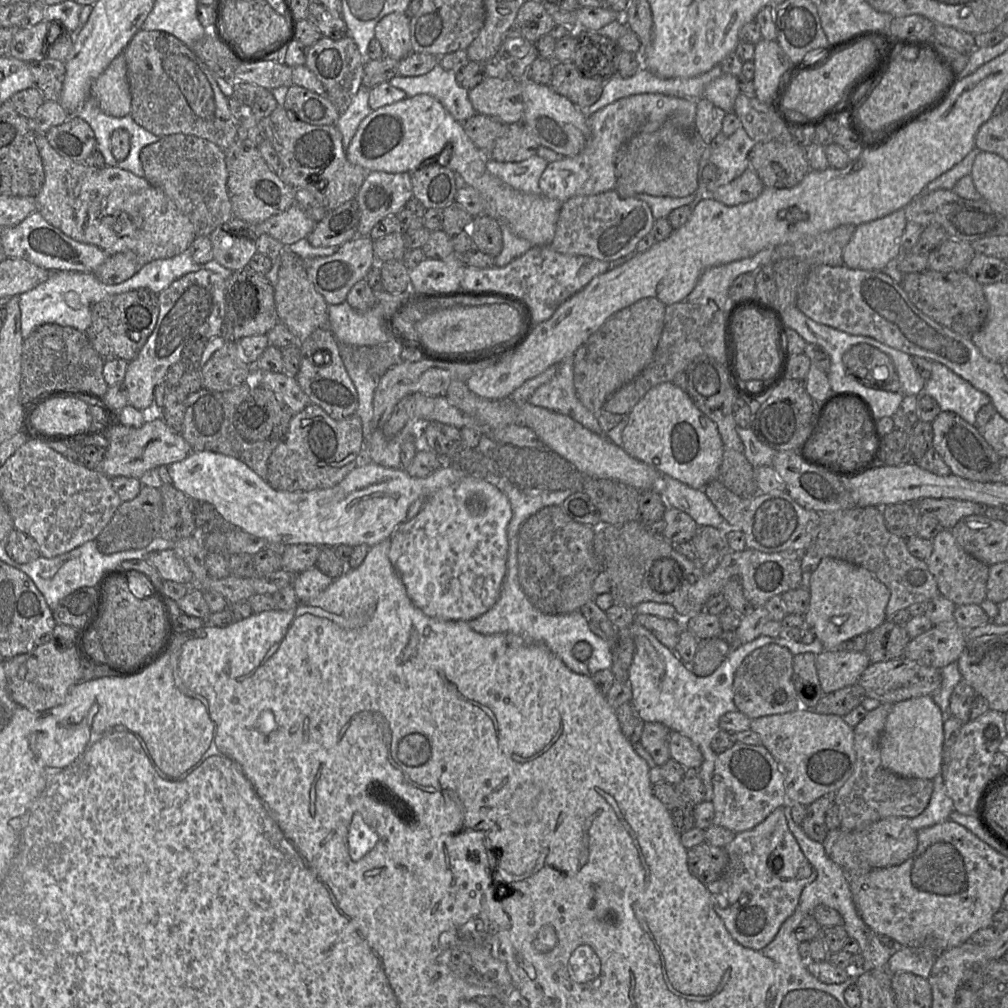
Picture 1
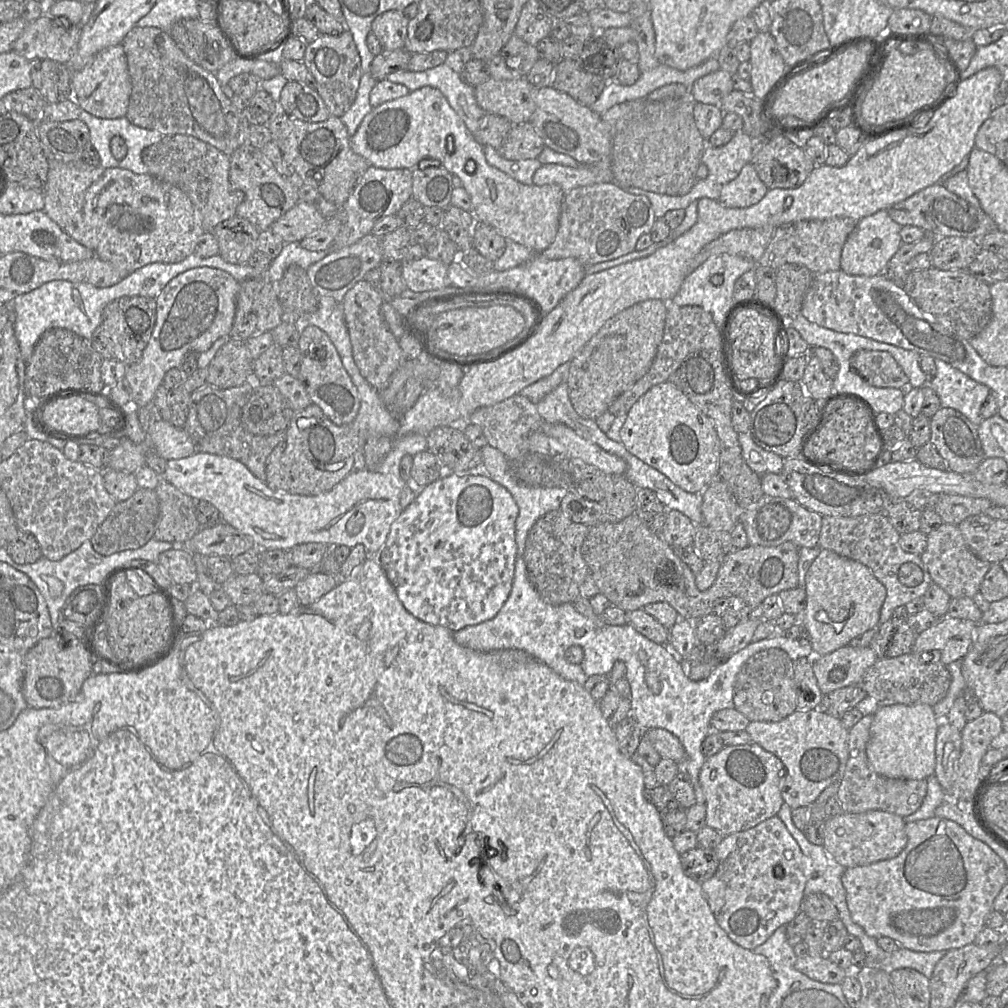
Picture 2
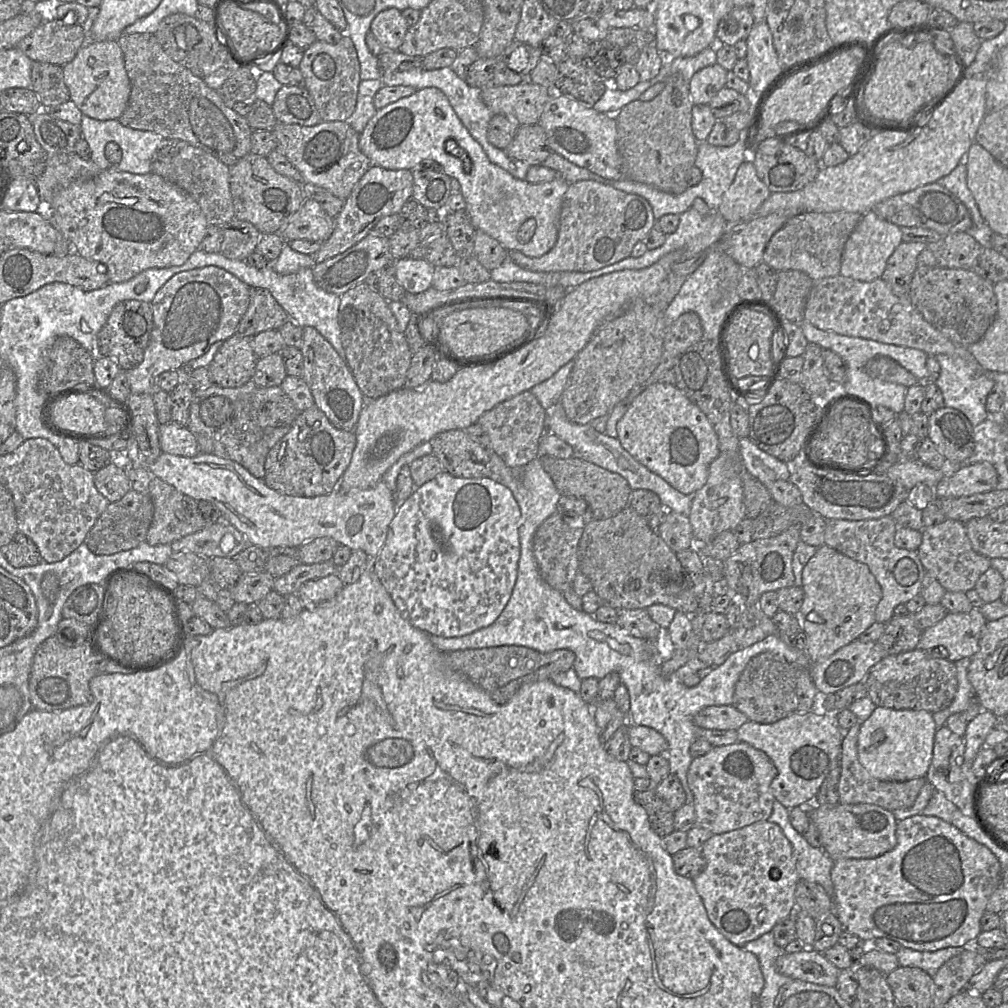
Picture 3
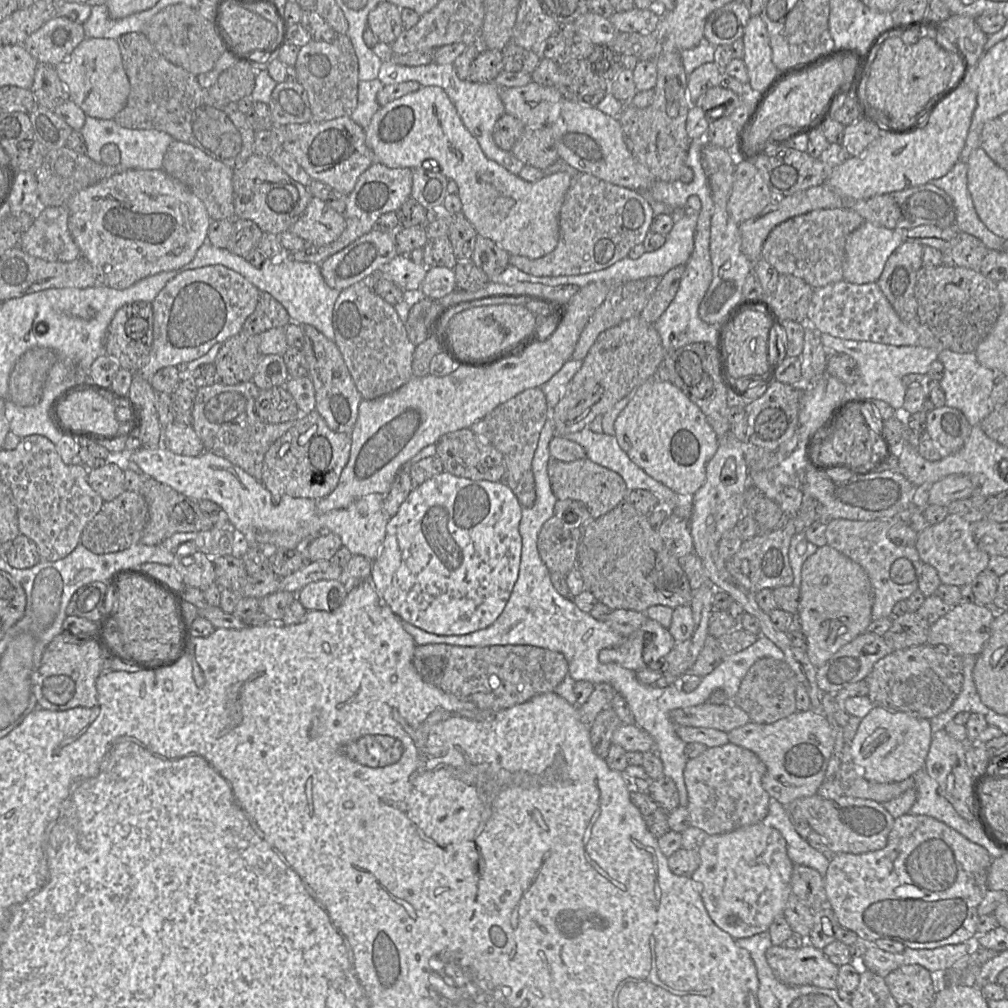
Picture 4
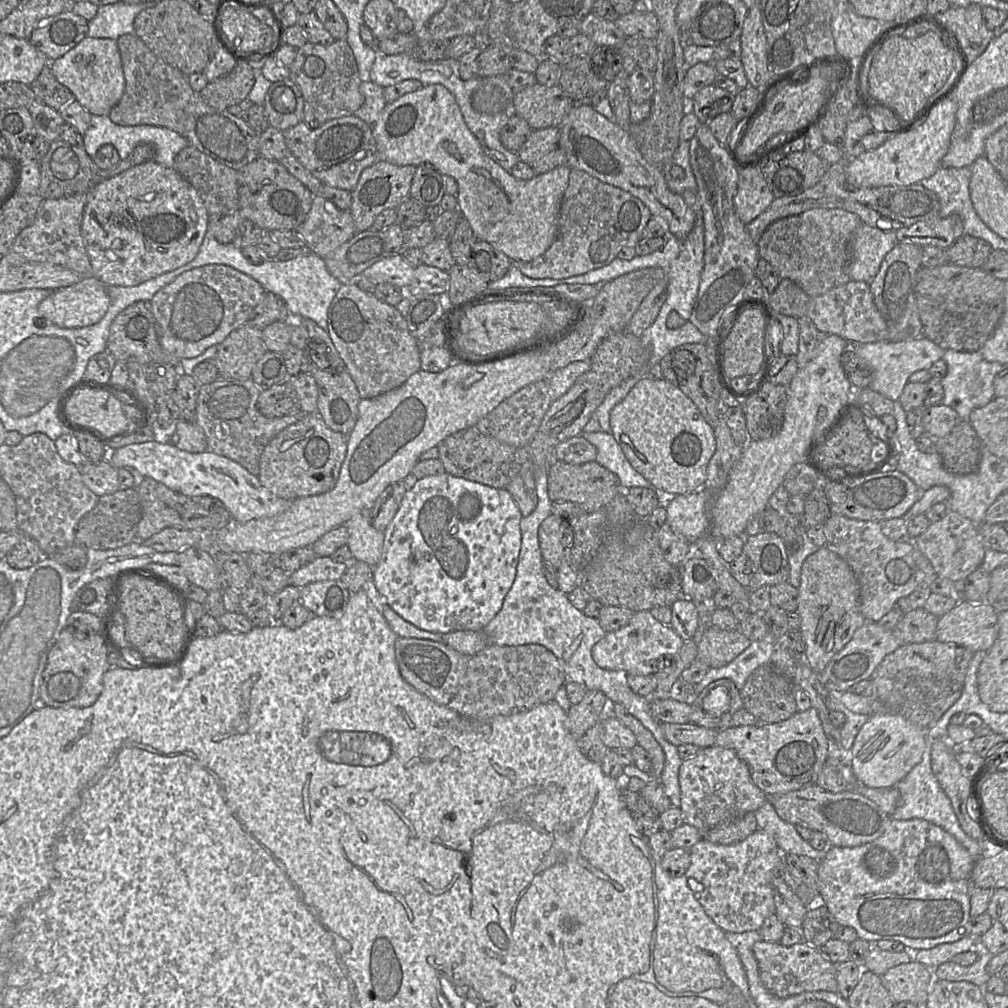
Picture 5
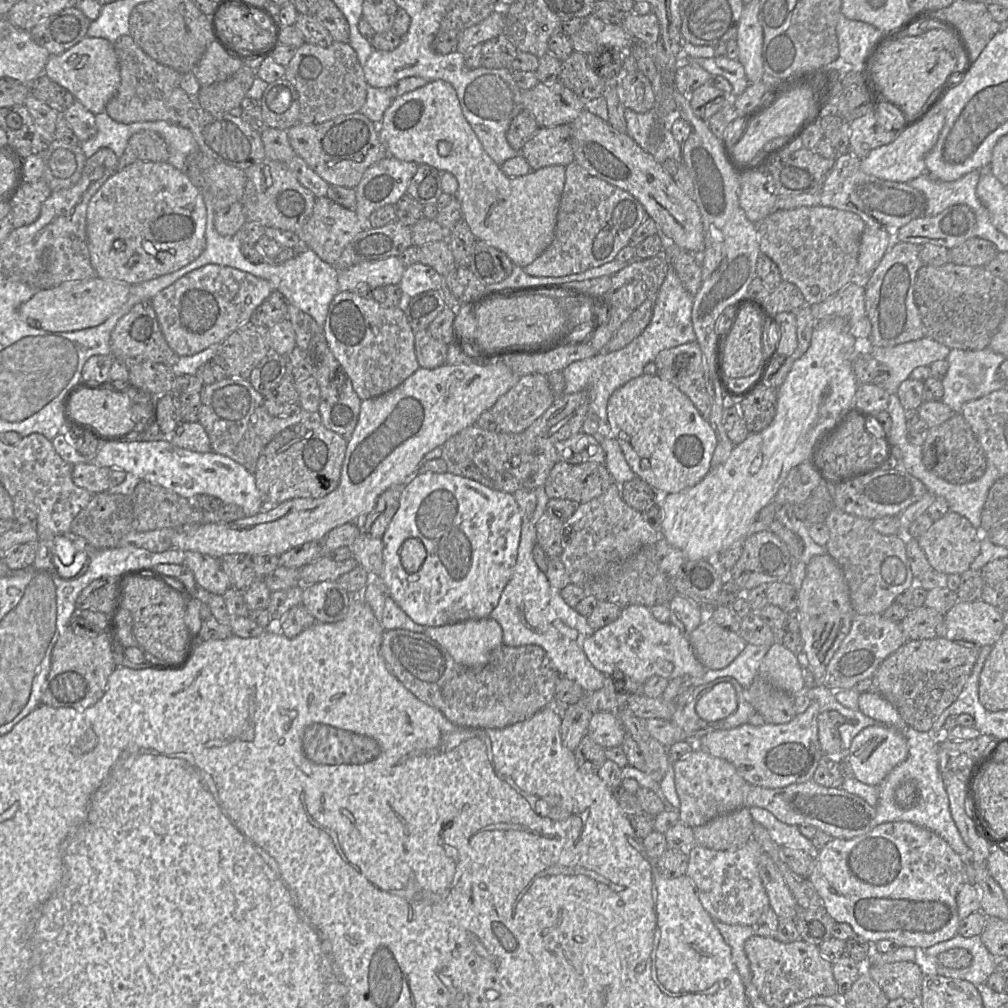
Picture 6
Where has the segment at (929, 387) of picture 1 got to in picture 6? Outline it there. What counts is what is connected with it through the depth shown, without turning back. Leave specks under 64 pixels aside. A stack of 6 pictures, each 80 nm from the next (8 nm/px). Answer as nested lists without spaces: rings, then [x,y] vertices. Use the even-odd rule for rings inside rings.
[[[989,348],[983,350],[950,349],[946,358],[949,368],[941,380],[944,394],[941,401],[955,413],[960,413],[964,403],[981,398],[995,390],[1001,389],[996,380],[996,371],[1006,358]]]

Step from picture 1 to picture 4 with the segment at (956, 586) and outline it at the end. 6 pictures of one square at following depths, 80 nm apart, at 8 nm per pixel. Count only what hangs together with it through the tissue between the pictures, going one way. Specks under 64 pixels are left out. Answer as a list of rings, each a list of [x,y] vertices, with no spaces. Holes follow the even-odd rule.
[[[948,514],[943,521],[929,524],[917,535],[915,548],[923,563],[933,566],[944,584],[962,586],[971,584],[988,568],[990,555],[982,551],[973,539],[971,523],[957,514]]]

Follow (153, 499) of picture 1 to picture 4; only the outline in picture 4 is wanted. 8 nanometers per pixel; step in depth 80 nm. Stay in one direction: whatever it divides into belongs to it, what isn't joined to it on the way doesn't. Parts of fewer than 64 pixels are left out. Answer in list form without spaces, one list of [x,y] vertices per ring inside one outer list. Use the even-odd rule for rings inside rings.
[[[124,491],[111,501],[104,502],[99,512],[85,526],[80,544],[98,555],[113,554],[141,543],[141,534],[148,523],[148,506],[139,492]]]

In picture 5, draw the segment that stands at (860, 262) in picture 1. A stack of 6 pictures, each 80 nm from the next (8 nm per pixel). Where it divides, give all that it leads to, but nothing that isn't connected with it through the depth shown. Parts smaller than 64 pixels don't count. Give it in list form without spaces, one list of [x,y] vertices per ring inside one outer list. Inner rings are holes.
[[[861,224],[850,240],[850,279],[869,283],[877,275],[885,255],[898,243],[895,231]]]

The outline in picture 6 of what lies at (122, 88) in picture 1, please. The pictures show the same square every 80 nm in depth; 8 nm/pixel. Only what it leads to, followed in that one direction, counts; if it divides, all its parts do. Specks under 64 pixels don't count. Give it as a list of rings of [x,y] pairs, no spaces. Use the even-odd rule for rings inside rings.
[[[85,36],[62,54],[50,55],[43,73],[68,90],[76,101],[95,115],[105,111],[120,84],[120,69],[114,44],[98,37]]]

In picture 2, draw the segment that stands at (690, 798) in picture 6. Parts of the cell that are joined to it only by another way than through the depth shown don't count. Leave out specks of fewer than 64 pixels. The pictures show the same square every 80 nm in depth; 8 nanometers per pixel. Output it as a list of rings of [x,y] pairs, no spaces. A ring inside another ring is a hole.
[[[756,743],[724,746],[718,753],[706,758],[699,773],[706,805],[706,826],[727,836],[748,830],[777,815],[784,803],[781,796],[781,780],[784,774],[785,768],[780,759]]]

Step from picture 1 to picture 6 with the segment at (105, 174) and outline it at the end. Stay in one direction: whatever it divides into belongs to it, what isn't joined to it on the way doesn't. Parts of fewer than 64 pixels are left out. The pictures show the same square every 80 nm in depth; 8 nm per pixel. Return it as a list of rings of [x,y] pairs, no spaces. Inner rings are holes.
[[[136,161],[112,174],[91,197],[86,214],[87,247],[90,264],[96,277],[105,280],[126,282],[129,285],[142,283],[159,276],[172,273],[194,261],[205,249],[206,207],[201,191],[190,181],[187,175],[168,162]]]

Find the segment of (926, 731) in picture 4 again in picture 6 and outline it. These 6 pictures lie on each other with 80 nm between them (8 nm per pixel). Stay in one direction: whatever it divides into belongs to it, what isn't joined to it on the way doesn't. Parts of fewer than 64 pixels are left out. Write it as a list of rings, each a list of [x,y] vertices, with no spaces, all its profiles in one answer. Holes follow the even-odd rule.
[[[876,724],[860,731],[852,740],[848,750],[848,764],[851,775],[857,780],[872,786],[879,786],[889,773],[909,754],[904,734],[893,726]]]

